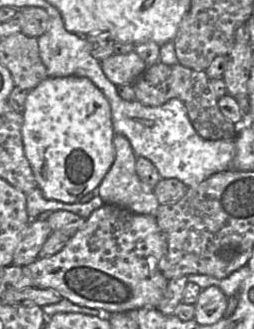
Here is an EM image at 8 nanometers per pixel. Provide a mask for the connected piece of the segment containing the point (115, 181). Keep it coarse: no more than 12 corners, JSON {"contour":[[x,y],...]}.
{"contour":[[114,136],[115,159],[97,188],[104,204],[155,215],[126,136]]}

